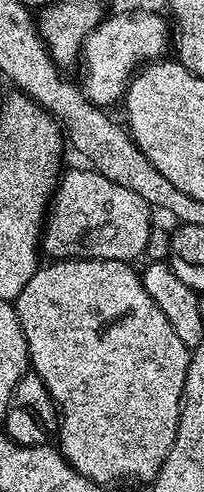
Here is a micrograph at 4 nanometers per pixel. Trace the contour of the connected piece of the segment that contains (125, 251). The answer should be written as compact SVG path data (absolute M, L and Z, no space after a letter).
M90 167L71 169L62 174L49 202L41 234L41 249L51 259L97 257L114 261L134 262L147 251L149 231L153 224L152 206Z

